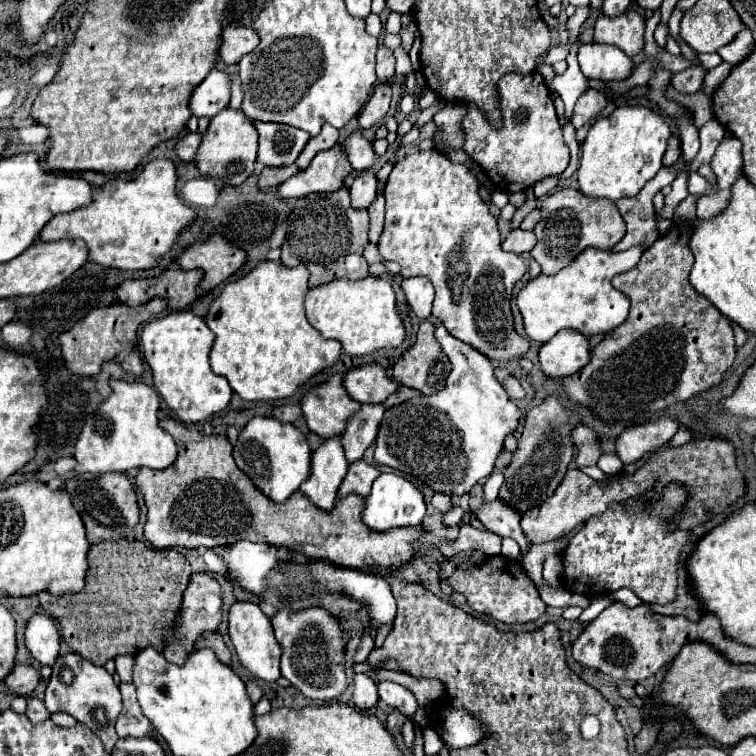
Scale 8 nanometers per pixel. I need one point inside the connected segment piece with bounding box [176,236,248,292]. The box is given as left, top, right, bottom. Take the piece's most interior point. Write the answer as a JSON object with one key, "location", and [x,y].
{"location":[218,258]}

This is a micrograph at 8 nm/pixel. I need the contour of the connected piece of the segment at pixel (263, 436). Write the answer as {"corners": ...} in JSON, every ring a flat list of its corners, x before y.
{"corners":[[254,416,240,432,240,438,234,446,234,460,238,468,250,476,256,488,268,496,268,500,278,504,294,494,310,476,312,450,306,436,294,424,284,424,270,416]]}

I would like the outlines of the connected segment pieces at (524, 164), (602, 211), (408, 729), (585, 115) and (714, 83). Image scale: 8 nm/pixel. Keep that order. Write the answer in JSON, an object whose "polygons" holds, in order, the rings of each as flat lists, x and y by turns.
{"polygons":[[[540,72,528,74,506,74,498,84,498,102,502,112,502,126,494,128,484,112,468,104,468,112,462,118,464,152,486,172,500,192,520,192,528,186,562,174,570,162,570,150,564,142,562,128,552,104,552,94,546,88]],[[564,188,556,194,546,196,540,202,540,212,542,212,542,220,534,228,538,242,530,254,542,266,542,274,548,276,572,264,582,250,586,248,610,250,626,234,624,220,616,204,612,204,610,200,592,200,574,188]],[[409,719,403,724,402,727,402,736,405,742,405,745,413,753,413,746,415,740,414,725,413,722]],[[586,90,578,98,578,102,574,106,574,112,572,112,572,118,570,118,572,126,580,128,580,126,588,124,590,118,594,118,606,104,608,104,608,98,602,92,598,92,598,90]],[[723,61,719,66,709,70,703,82,705,87,704,94,706,94,706,96,712,96,726,76,732,72,732,68,734,68,732,64]]]}

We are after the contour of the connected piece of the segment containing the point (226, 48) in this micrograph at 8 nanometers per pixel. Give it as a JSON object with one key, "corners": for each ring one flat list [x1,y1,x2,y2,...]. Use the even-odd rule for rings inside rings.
{"corners":[[228,26,222,32,222,46,220,46,220,58,226,64,238,64,242,56,252,52,260,44,260,36,254,28,244,26]]}

